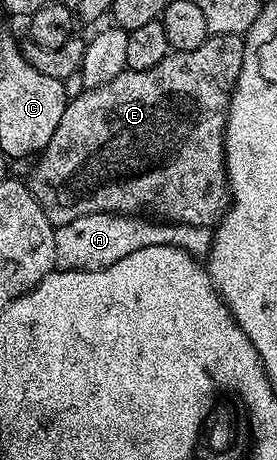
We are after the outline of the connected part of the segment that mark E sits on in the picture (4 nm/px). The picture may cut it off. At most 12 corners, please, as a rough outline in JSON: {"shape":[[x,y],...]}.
{"shape":[[242,35],[65,103],[27,177],[54,228],[216,227]]}

